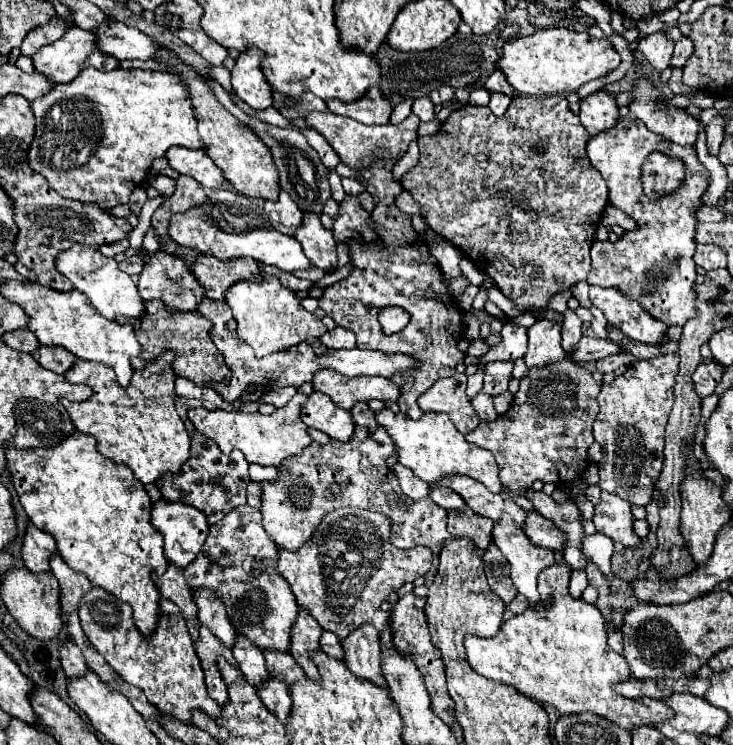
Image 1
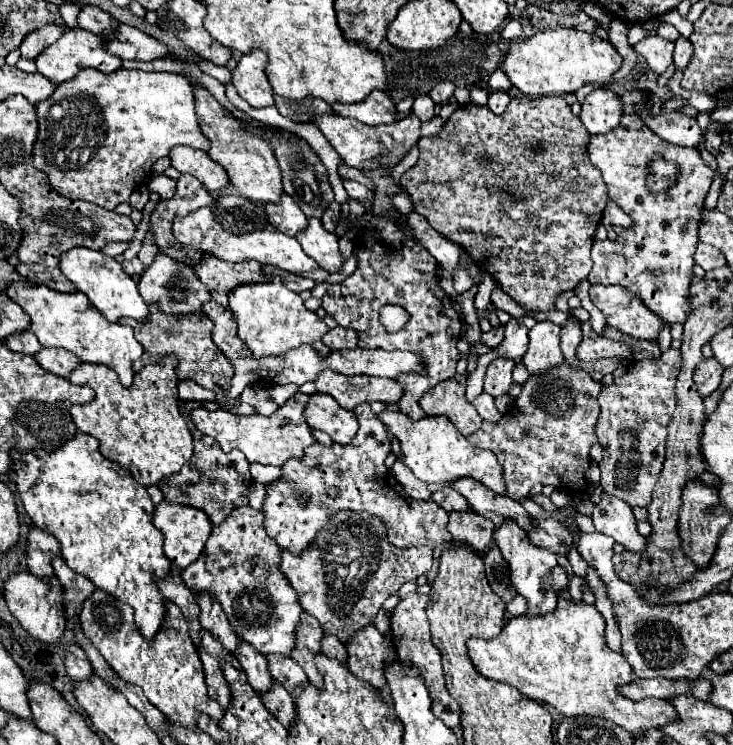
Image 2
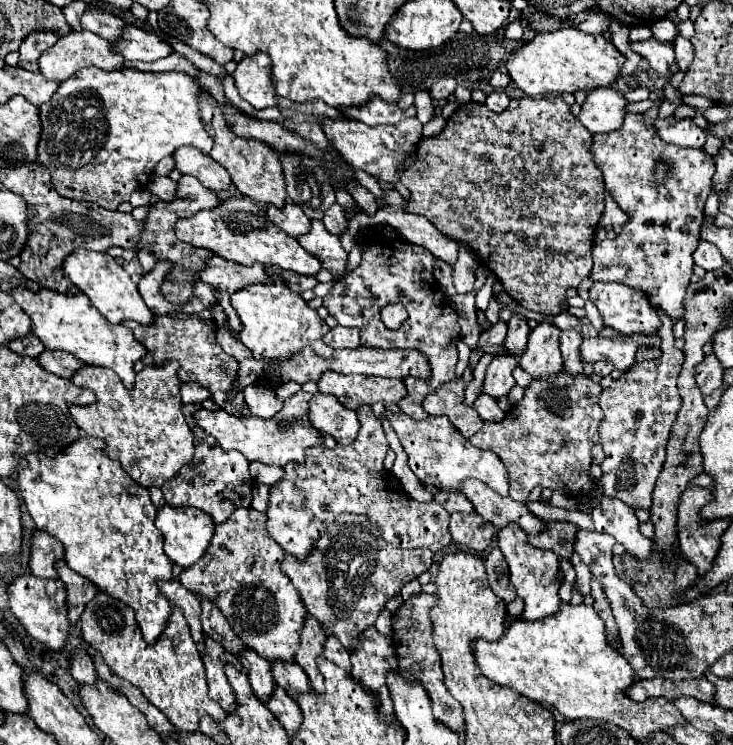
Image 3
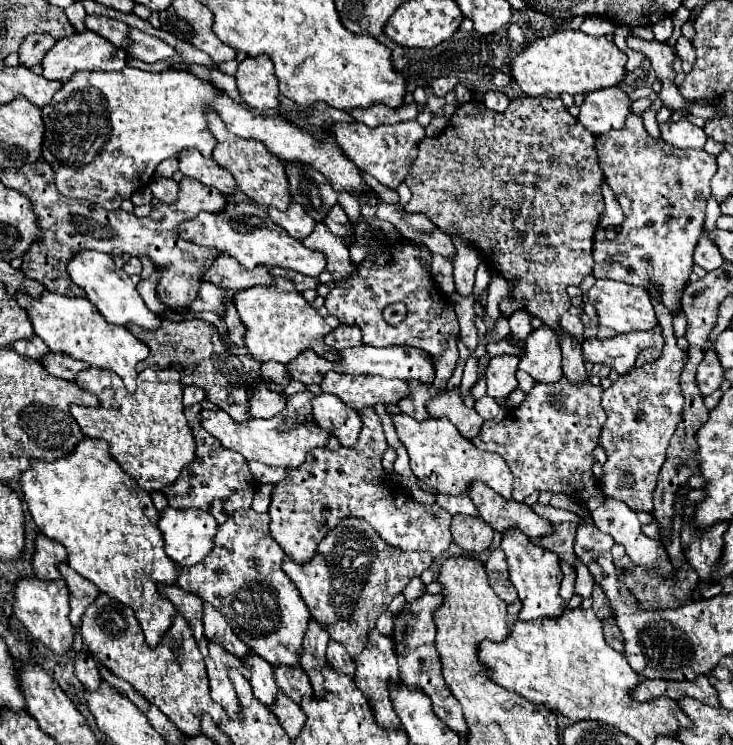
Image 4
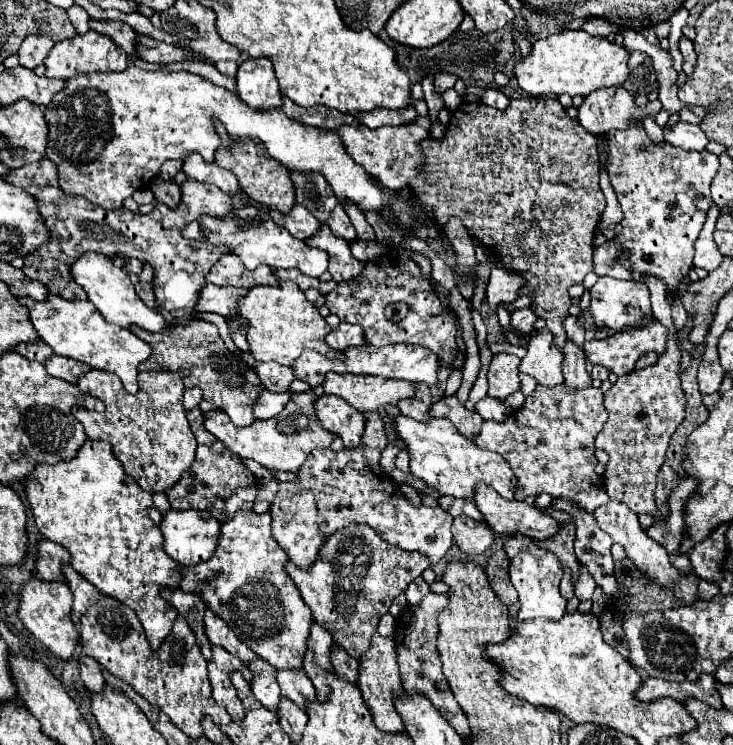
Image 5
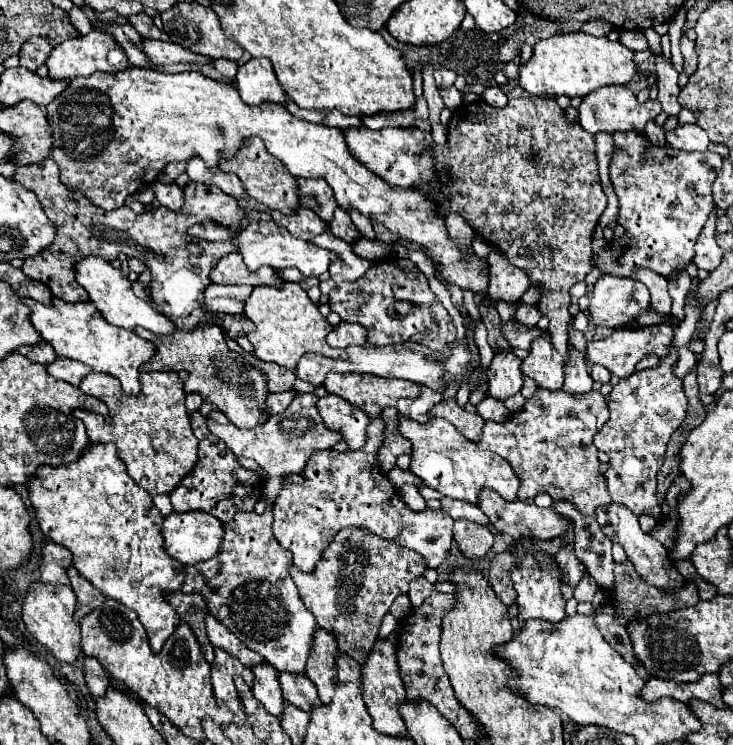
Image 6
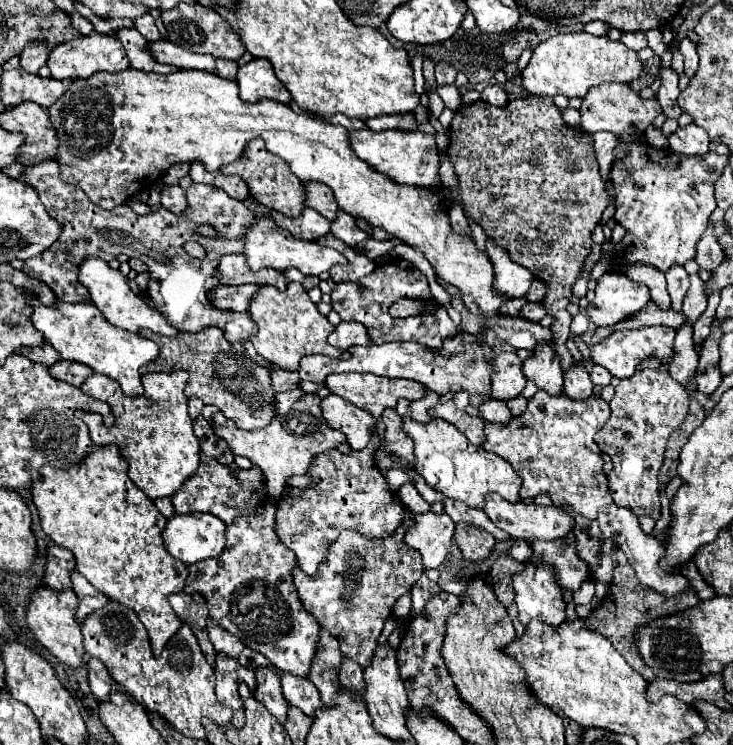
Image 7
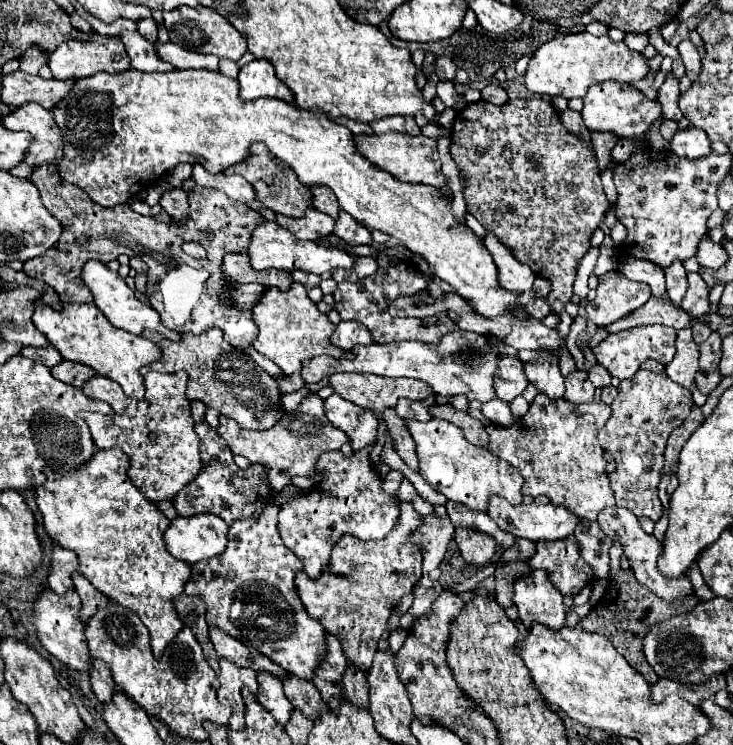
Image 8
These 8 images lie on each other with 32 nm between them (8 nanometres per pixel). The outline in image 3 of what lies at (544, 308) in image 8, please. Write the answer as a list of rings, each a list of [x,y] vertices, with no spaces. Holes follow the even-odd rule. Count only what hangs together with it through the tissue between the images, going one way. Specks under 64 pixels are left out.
[[[512,314],[512,318],[508,320],[508,336],[504,340],[504,344],[508,346],[508,354],[519,358],[526,350],[529,334],[528,318]]]

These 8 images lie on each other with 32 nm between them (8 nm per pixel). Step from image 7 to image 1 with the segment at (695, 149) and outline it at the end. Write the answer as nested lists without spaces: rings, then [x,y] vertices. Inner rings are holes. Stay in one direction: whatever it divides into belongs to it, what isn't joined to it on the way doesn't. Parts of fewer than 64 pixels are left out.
[[[646,78],[634,82],[632,94],[636,100],[630,104],[630,112],[640,118],[654,134],[680,146],[696,144],[700,130],[698,120],[686,114],[682,108],[668,108]]]

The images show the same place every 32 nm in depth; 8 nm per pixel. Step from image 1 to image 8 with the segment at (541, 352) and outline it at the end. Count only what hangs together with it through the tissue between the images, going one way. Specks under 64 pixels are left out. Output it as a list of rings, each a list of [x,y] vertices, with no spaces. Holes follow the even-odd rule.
[[[540,356],[538,360],[524,364],[524,368],[530,384],[534,384],[540,394],[546,394],[554,402],[564,398],[564,378],[558,370],[558,360]]]

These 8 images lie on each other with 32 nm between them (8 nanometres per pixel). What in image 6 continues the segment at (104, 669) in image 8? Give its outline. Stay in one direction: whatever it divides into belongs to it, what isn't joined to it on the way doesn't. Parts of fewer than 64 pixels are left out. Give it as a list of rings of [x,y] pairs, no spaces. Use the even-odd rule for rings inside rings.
[[[84,658],[84,672],[86,672],[86,684],[88,684],[90,692],[96,698],[102,698],[102,694],[106,694],[106,690],[110,686],[104,666],[96,658]]]

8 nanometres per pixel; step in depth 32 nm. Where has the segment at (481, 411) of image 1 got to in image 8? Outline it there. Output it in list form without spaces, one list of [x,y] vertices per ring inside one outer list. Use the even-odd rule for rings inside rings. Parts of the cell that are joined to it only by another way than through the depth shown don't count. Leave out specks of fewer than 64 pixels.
[[[494,398],[486,404],[482,404],[482,414],[492,422],[492,424],[498,424],[498,426],[510,426],[510,422],[514,422],[514,414],[510,410],[510,406],[506,402],[502,402],[500,398]]]

